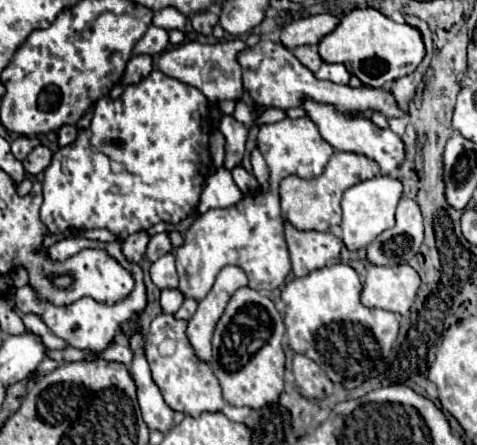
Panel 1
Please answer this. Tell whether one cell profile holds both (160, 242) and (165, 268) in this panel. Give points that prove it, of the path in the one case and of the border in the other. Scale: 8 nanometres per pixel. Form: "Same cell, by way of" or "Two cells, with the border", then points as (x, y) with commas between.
Two cells, with the border (152, 264), (155, 261), (157, 261), (161, 256), (169, 254), (172, 251)

